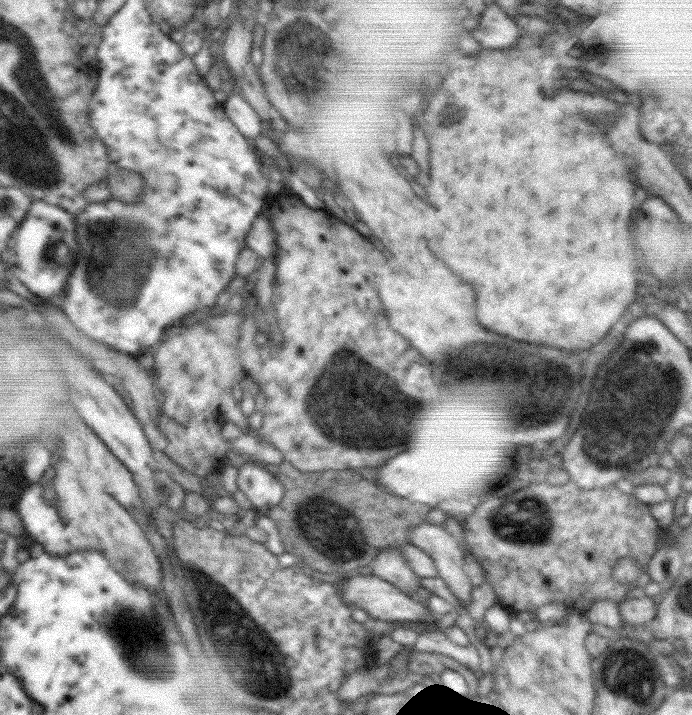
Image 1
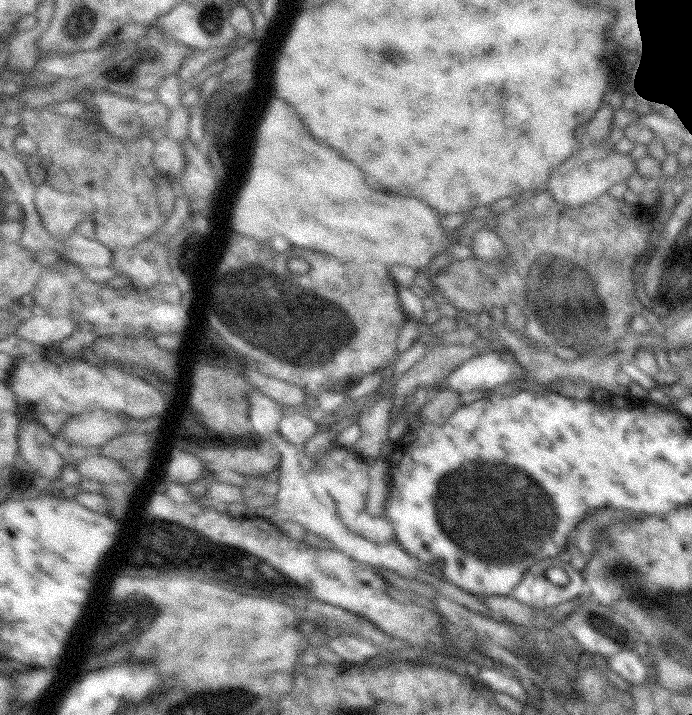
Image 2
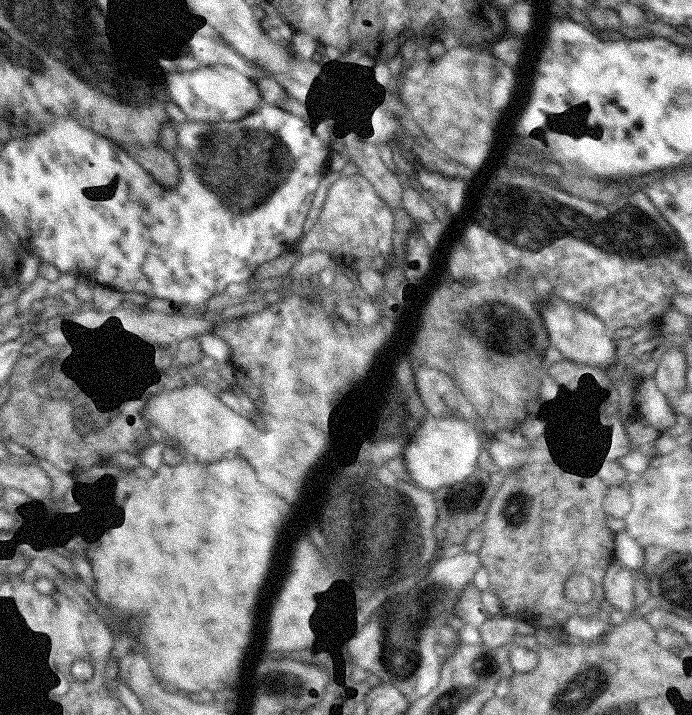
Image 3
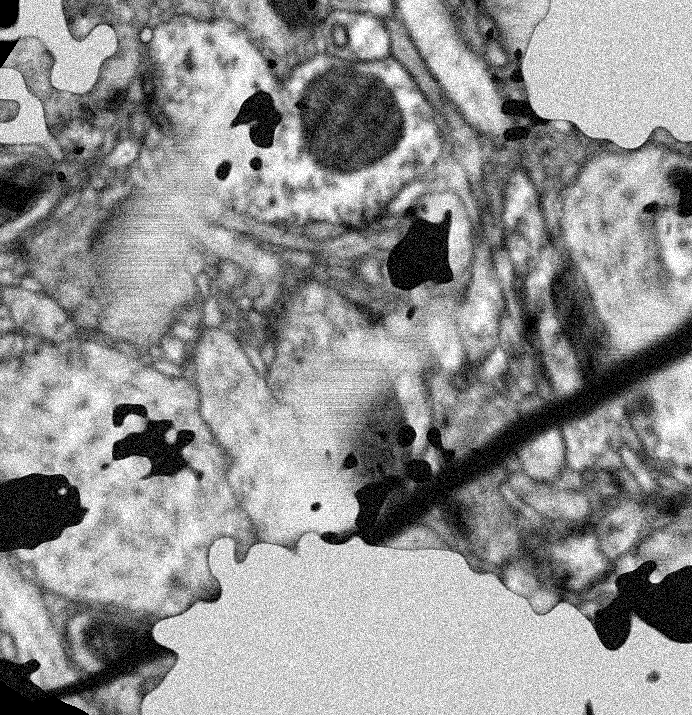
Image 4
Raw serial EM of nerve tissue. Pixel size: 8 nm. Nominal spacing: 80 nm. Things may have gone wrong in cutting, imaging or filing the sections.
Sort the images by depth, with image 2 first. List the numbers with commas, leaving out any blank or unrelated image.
2, 4, 3, 1

